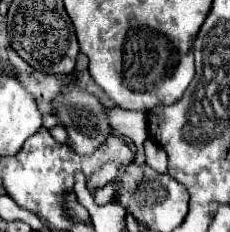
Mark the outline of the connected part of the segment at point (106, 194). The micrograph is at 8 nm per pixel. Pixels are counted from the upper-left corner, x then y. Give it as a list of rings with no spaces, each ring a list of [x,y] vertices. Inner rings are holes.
[[[113,184],[111,186],[103,186],[103,188],[99,188],[95,192],[95,202],[97,204],[109,204],[113,200],[113,196],[115,196],[115,186]]]

